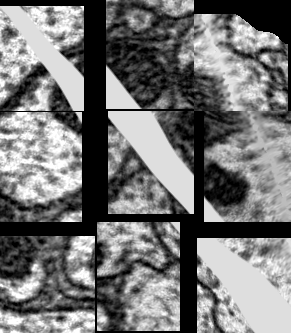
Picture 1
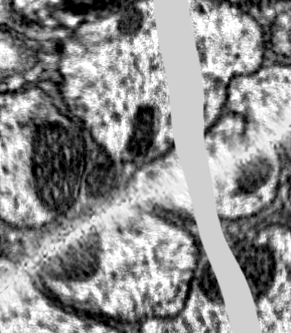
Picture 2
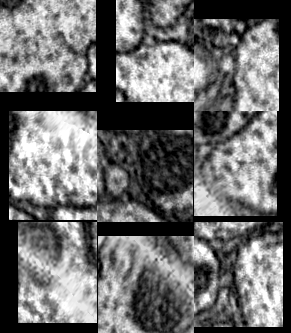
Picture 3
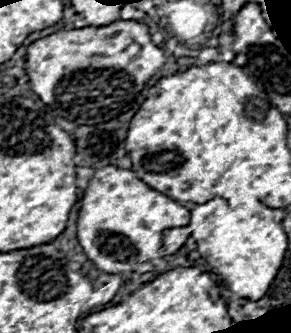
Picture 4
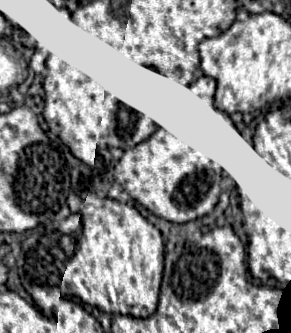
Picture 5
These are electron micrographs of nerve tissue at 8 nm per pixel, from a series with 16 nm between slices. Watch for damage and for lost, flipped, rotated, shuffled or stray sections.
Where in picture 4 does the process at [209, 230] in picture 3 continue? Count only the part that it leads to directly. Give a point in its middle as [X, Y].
[245, 244]

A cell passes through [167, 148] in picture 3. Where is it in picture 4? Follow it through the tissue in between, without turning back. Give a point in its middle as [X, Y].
[21, 178]

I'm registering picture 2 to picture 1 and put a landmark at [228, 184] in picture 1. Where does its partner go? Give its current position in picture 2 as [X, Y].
[139, 127]

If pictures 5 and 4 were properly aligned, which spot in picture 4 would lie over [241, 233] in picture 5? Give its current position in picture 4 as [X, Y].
[120, 294]

